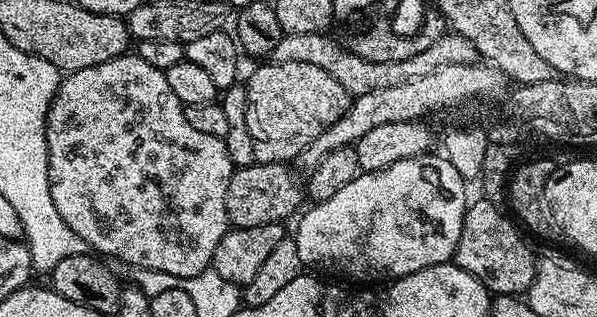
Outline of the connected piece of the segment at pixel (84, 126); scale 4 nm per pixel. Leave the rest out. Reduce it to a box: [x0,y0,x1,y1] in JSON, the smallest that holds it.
[47,52,235,277]

